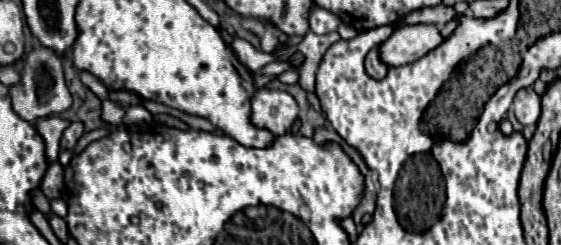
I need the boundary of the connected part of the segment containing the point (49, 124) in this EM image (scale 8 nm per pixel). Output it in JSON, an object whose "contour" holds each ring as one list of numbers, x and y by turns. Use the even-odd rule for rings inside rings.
{"contour":[[55,117,55,119,43,119,43,123,39,123,37,133,43,137,45,141,45,157,47,163,55,163,57,155,59,155,59,139,63,135,63,131,71,125,71,121]]}

